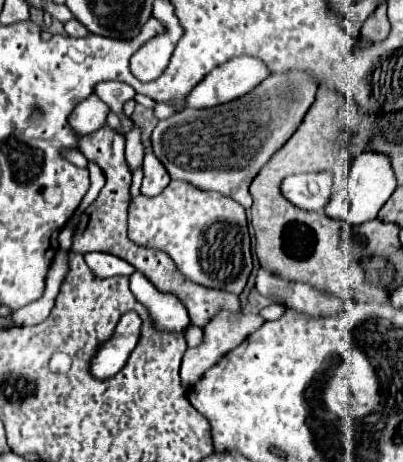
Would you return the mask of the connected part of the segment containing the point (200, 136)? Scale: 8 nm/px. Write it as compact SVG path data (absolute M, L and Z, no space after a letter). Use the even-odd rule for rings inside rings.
M289 70L283 74L269 74L257 88L253 88L249 94L233 102L205 108L205 110L187 108L179 114L173 114L161 120L151 136L153 152L157 154L157 158L161 158L161 162L165 164L173 180L187 180L201 190L221 192L237 200L243 208L251 208L253 198L251 198L249 186L253 178L269 162L271 150L277 152L289 140L289 136L299 128L307 110L315 102L315 94L317 94L317 80L311 74L305 74L299 70Z

